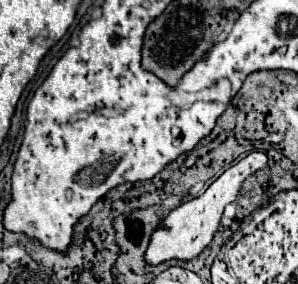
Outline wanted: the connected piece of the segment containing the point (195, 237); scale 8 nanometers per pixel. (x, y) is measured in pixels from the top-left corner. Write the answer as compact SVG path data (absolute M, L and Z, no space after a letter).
M254 150L250 152L248 156L244 156L242 160L238 160L236 164L232 164L224 174L220 174L200 196L180 204L178 208L174 208L152 232L150 236L150 242L148 242L148 248L144 252L144 262L150 264L150 266L156 266L156 264L164 264L168 260L192 260L196 258L214 238L214 232L218 230L218 224L220 224L220 218L222 218L222 210L228 202L234 202L238 192L240 192L240 186L242 182L254 174L256 170L264 168L268 164L268 154L266 152L260 152L260 150Z

